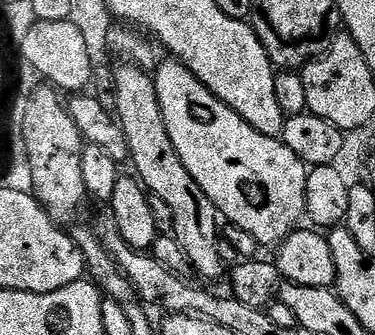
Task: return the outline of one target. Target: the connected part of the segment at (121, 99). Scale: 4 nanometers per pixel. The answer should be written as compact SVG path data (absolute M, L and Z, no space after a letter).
M120 62L113 66L116 107L114 113L127 139L130 161L133 161L137 169L137 178L156 201L160 200L168 208L172 225L176 228L175 239L186 255L191 272L196 272L197 278L205 277L200 278L205 282L216 281L220 276L223 278L226 266L218 255L218 243L222 238L221 222L210 195L206 195L206 191L198 187L197 181L190 175L190 171L187 171L170 140L165 120L162 119L161 104L158 103L155 78L135 62Z

